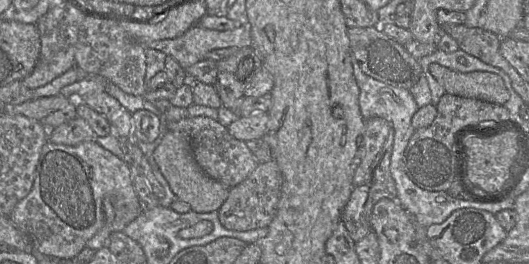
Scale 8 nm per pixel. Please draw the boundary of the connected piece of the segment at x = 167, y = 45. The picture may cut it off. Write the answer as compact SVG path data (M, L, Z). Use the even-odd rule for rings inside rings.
M249 23L227 31L206 29L196 24L179 37L151 41L144 46L173 57L186 70L205 59L205 55L212 50L249 47L252 46L252 39Z

